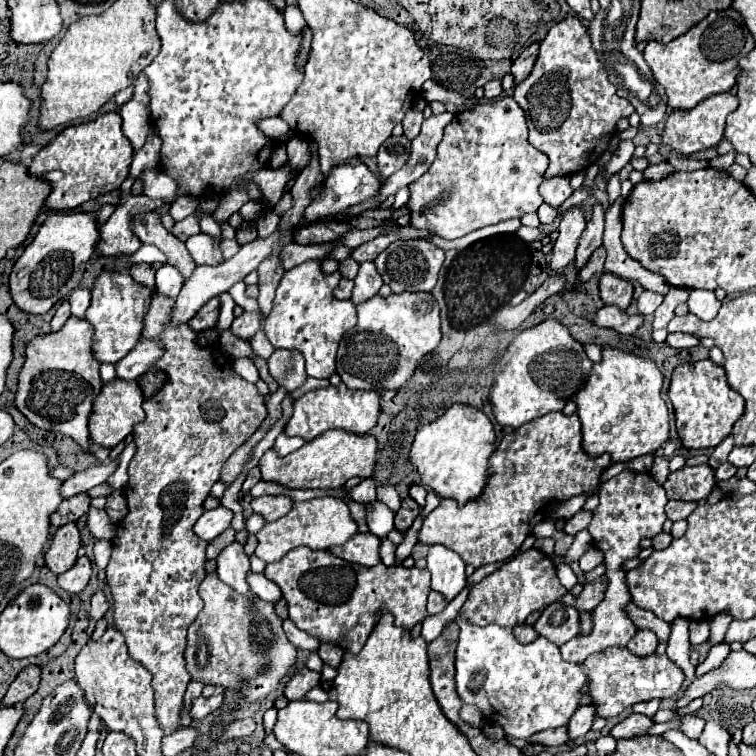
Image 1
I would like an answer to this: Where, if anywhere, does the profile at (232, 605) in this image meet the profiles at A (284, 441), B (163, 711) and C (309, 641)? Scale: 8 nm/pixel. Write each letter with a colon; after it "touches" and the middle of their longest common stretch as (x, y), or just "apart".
A: apart
B: touches (190, 625)
C: touches (287, 636)

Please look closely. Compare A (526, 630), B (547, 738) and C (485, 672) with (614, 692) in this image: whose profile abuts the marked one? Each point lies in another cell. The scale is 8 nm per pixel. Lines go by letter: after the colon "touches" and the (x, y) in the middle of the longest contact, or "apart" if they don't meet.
A: apart
B: apart
C: touches (587, 673)

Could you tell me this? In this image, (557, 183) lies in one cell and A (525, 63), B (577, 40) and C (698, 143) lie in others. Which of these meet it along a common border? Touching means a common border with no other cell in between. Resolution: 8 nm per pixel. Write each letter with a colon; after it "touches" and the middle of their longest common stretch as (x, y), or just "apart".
A: apart
B: touches (558, 175)
C: apart

